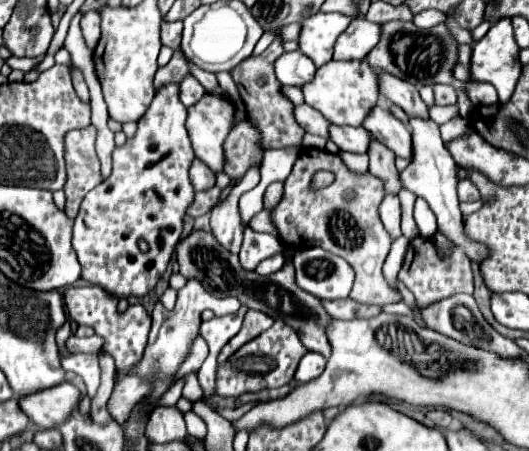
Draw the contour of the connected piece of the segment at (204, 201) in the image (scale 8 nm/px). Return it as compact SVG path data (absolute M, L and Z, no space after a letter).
M211 187L207 191L197 191L195 203L191 203L191 207L187 209L187 215L199 217L199 215L205 215L207 211L211 211L219 201L219 193L221 193L219 187Z

